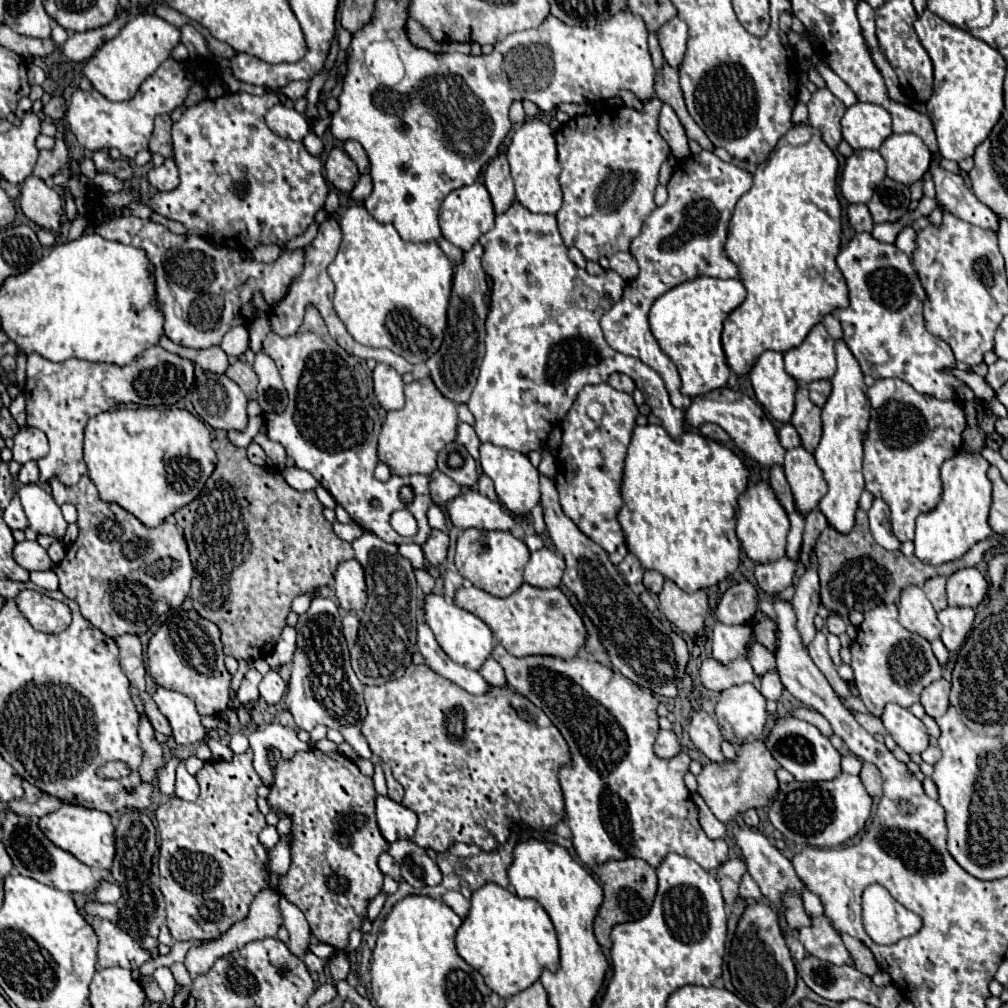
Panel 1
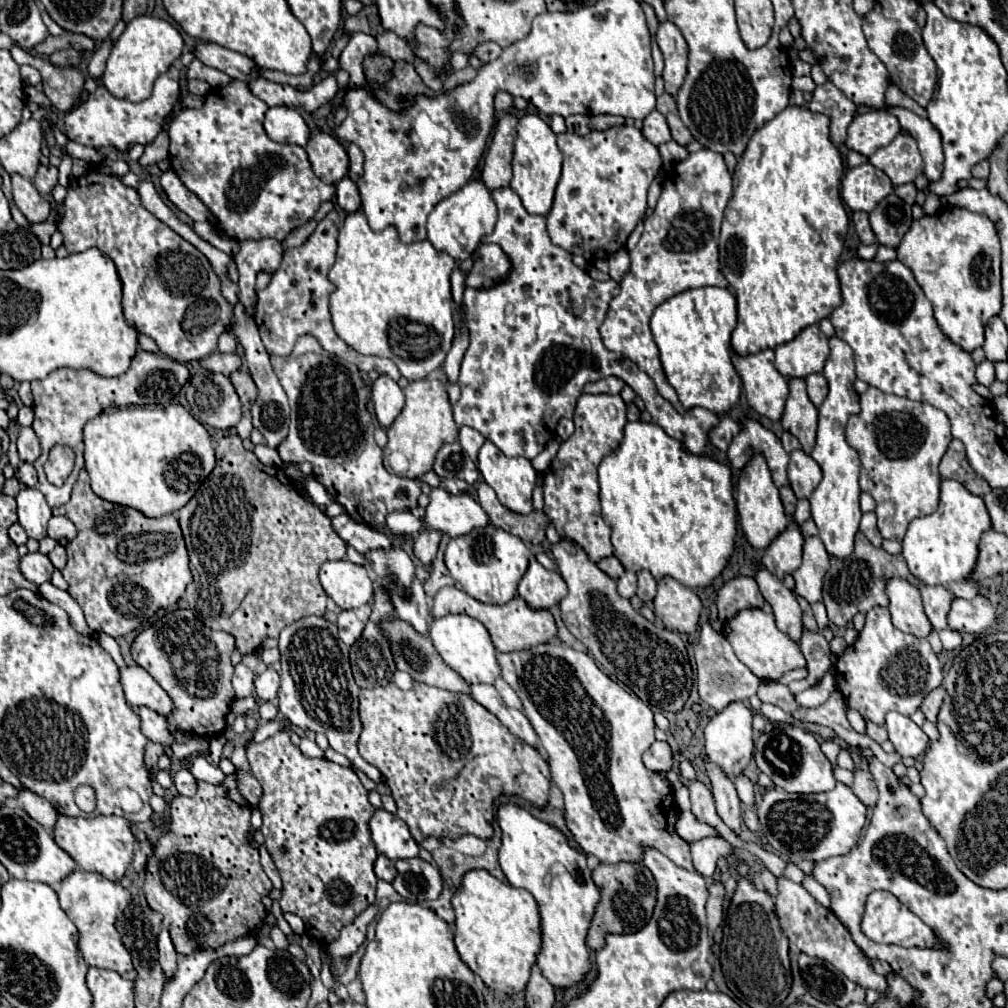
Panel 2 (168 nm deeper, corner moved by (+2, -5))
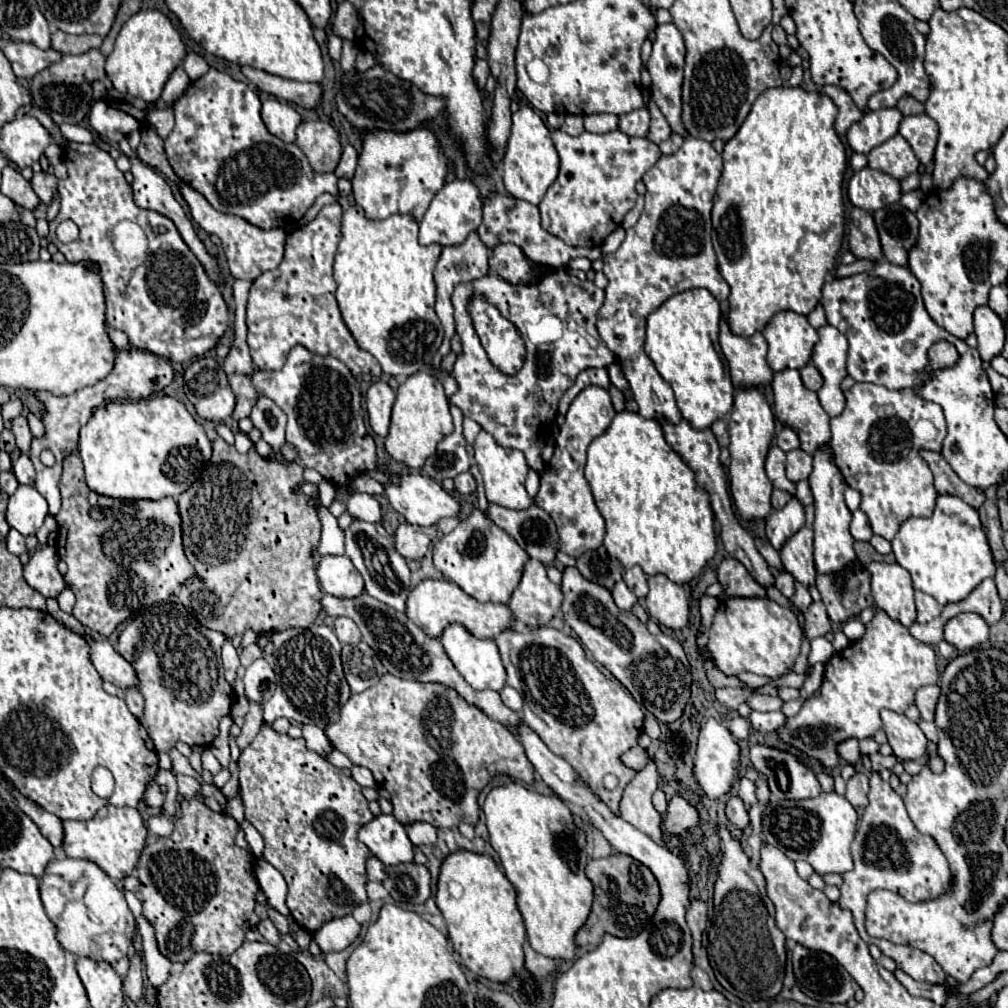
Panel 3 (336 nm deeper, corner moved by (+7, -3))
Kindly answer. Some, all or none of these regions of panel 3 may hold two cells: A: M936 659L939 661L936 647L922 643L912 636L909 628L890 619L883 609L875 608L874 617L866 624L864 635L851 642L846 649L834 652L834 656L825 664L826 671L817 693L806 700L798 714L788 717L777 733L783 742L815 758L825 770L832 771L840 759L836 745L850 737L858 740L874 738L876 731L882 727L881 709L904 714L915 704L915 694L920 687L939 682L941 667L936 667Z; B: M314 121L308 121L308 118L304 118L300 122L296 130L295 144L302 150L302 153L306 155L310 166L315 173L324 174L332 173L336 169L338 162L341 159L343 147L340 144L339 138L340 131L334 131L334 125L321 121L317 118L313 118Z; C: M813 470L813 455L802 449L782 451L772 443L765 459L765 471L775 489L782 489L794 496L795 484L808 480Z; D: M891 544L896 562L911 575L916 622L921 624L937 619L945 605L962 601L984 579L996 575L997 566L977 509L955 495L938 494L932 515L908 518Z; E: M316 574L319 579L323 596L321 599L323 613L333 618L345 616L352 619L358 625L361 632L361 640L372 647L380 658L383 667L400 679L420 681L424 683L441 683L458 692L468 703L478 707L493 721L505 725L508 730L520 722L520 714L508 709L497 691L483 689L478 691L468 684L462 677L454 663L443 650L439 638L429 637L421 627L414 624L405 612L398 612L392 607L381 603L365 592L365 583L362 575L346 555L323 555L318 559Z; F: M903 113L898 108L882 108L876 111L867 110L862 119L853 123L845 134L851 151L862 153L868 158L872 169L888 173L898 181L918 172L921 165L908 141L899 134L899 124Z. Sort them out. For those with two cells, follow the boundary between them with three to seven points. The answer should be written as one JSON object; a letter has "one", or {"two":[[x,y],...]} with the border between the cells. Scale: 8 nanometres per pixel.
{"A":"one","B":"one","C":{"two":[[786,452],[784,473],[790,481],[795,483]]},"D":{"two":[[915,590],[918,589],[931,594],[944,605]]},"E":{"two":[[365,592],[352,598],[340,598],[324,593]]},"F":{"two":[[898,134],[894,134],[875,146],[867,155]]}}

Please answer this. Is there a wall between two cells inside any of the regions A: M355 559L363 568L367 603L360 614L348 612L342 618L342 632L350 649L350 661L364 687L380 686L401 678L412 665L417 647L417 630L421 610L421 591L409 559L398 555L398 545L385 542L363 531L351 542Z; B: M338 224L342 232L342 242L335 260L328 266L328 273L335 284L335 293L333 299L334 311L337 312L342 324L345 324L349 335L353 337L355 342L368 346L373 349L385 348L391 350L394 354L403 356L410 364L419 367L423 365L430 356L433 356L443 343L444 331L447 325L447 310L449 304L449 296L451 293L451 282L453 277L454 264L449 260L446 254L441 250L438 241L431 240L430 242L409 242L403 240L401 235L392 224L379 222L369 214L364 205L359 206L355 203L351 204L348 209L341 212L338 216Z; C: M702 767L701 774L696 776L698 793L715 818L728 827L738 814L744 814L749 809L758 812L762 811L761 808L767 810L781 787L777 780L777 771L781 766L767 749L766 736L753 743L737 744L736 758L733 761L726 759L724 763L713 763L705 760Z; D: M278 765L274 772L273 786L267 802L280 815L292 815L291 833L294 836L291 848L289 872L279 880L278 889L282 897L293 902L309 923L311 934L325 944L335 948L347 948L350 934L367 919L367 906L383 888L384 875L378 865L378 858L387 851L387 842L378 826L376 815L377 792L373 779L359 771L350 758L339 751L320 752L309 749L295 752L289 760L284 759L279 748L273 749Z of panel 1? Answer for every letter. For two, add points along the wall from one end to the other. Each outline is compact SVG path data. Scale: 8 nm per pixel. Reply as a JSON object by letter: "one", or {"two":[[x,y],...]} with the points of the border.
{"A":{"two":[[359,614],[357,637],[351,649]]},"B":"one","C":"one","D":"one"}

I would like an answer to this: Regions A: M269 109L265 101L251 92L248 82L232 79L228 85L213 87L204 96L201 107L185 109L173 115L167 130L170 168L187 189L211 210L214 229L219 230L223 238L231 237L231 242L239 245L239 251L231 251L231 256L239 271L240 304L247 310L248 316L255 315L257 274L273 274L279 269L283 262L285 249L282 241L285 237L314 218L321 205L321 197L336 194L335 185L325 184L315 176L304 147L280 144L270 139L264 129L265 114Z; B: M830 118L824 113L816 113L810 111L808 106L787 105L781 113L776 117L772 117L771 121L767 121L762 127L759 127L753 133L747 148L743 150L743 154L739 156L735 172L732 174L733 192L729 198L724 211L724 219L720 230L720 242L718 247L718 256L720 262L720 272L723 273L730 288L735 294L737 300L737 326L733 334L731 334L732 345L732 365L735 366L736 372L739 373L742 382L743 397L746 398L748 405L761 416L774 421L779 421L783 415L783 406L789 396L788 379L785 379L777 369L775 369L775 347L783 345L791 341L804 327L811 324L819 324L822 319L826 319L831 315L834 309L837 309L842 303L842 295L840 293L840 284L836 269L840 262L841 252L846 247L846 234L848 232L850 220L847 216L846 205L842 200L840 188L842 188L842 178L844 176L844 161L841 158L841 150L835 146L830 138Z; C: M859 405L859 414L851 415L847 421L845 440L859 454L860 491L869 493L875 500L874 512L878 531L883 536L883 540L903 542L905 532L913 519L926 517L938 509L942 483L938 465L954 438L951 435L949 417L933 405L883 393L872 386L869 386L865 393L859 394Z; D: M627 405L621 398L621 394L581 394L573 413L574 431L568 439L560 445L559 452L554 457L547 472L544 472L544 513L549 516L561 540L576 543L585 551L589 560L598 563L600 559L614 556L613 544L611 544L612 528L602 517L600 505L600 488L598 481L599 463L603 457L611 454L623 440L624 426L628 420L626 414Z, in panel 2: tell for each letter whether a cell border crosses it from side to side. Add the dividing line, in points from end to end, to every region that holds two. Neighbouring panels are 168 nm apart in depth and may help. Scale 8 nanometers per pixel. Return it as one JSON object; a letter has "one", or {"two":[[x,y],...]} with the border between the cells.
{"A":{"two":[[281,241],[272,237],[263,237],[261,239],[237,239],[234,242]]},"B":{"two":[[774,349],[763,348],[751,354],[733,352]]},"C":"one","D":"one"}

